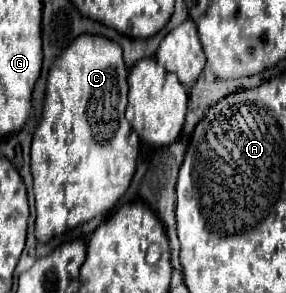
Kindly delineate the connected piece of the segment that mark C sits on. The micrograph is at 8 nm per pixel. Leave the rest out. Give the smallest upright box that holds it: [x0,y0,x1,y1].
[31,34,139,242]

